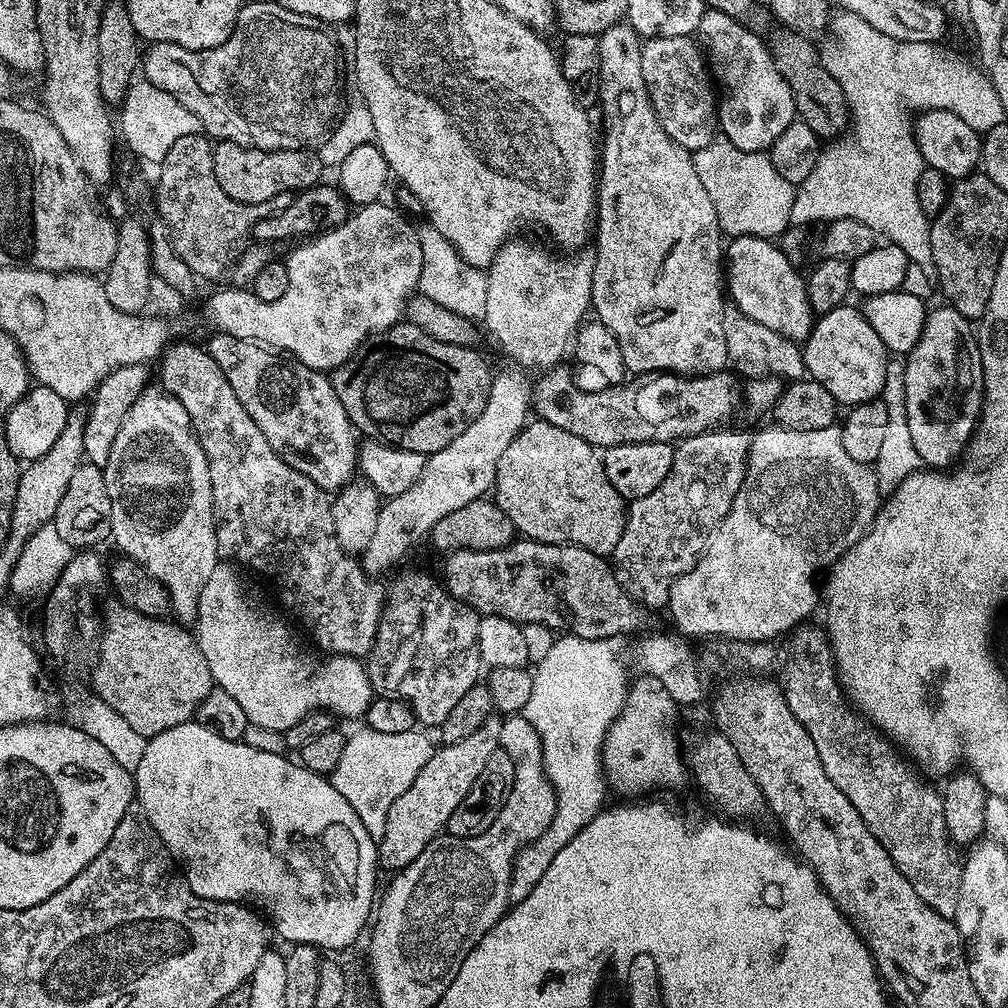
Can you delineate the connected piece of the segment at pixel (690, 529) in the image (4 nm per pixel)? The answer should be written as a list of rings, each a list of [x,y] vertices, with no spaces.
[[[724,426],[717,431],[703,432],[694,438],[679,441],[675,445],[674,462],[670,474],[666,474],[666,482],[662,482],[658,490],[646,494],[646,498],[638,498],[627,505],[624,530],[622,538],[618,538],[614,564],[617,569],[624,568],[624,588],[645,609],[663,609],[667,605],[674,582],[696,567],[742,486],[748,472],[748,451],[752,446],[753,433],[731,432],[730,429]]]

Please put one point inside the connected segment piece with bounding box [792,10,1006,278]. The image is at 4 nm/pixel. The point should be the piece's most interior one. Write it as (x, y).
(871, 175)

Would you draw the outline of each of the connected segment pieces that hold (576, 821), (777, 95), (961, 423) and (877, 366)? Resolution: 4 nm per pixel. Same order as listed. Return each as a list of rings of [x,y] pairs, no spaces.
[[[560,634],[556,636],[554,646],[550,646],[546,658],[532,672],[533,690],[522,715],[530,722],[530,726],[534,726],[534,730],[538,730],[540,735],[544,750],[544,769],[548,775],[548,781],[552,783],[552,788],[556,792],[556,814],[546,831],[531,844],[521,848],[516,856],[508,891],[509,901],[525,900],[530,890],[534,890],[534,886],[542,882],[542,874],[550,870],[550,862],[554,862],[554,854],[558,854],[562,846],[566,846],[566,842],[570,842],[570,838],[577,836],[605,807],[606,777],[602,759],[604,739],[612,723],[620,717],[620,712],[627,702],[630,687],[628,672],[624,669],[619,656],[624,643],[625,641],[618,636],[582,638],[571,634]]]
[[[715,10],[705,11],[698,36],[711,75],[722,93],[718,128],[723,139],[738,146],[738,150],[767,153],[778,134],[782,134],[782,130],[786,130],[786,126],[797,119],[792,91],[786,78],[782,78],[769,45],[765,41],[763,44],[756,37],[759,35],[741,21]]]
[[[943,306],[944,308],[934,307],[927,313],[925,325],[922,326],[921,337],[918,338],[917,344],[906,356],[903,361],[905,370],[905,400],[906,400],[906,419],[909,422],[911,441],[914,442],[914,447],[918,450],[921,461],[929,469],[932,470],[948,470],[953,467],[963,456],[965,448],[968,447],[968,441],[972,438],[972,433],[975,432],[977,424],[980,422],[980,410],[984,406],[984,375],[982,374],[982,354],[980,353],[980,341],[977,333],[974,331],[973,321],[967,320],[962,314],[958,314],[958,310],[951,306]]]
[[[841,306],[823,313],[815,321],[812,333],[802,344],[804,354],[804,367],[807,375],[813,380],[817,380],[830,394],[834,394],[837,405],[851,406],[870,402],[877,399],[883,390],[883,382],[886,380],[887,366],[890,361],[890,353],[884,347],[881,338],[874,332],[874,327],[864,317],[863,311],[859,307],[848,308]]]

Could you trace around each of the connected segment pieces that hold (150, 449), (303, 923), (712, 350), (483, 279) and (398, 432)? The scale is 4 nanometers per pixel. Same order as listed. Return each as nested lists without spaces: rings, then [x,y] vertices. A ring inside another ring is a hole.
[[[149,386],[144,389],[144,393],[130,406],[126,418],[118,426],[118,434],[110,446],[110,458],[102,465],[104,477],[106,478],[106,494],[110,494],[110,514],[112,515],[112,535],[111,539],[116,540],[116,544],[121,548],[123,555],[130,560],[138,560],[143,564],[144,569],[162,586],[166,586],[168,597],[172,603],[171,615],[175,617],[181,625],[195,625],[198,618],[198,598],[202,598],[202,586],[210,579],[210,574],[214,574],[218,563],[218,553],[216,551],[216,519],[212,513],[212,483],[210,482],[210,466],[206,462],[206,454],[198,442],[195,432],[192,430],[192,419],[186,414],[182,402],[174,398],[160,386]]]
[[[195,722],[170,726],[170,730],[162,730],[162,734],[148,740],[146,754],[142,754],[142,762],[138,762],[134,773],[134,796],[138,801],[139,811],[146,814],[150,826],[154,826],[158,838],[162,838],[166,850],[176,861],[185,882],[190,886],[190,890],[194,890],[194,894],[198,894],[198,898],[221,900],[231,904],[245,903],[263,910],[270,917],[275,935],[277,932],[282,939],[288,940],[289,945],[314,944],[321,950],[348,948],[363,932],[365,935],[374,912],[374,905],[378,900],[378,888],[376,892],[378,844],[368,833],[366,826],[362,826],[362,818],[354,814],[354,806],[350,806],[350,802],[346,802],[346,798],[338,794],[338,790],[327,775],[312,772],[295,759],[292,761],[287,758],[288,756],[284,754],[254,749],[238,740],[227,740],[214,734],[214,730]]]
[[[621,22],[621,23],[618,23],[618,24],[615,24],[615,25],[614,25],[614,26],[610,26],[610,27],[609,27],[609,28],[608,28],[608,29],[606,29],[606,31],[605,31],[605,32],[601,32],[601,33],[600,33],[600,35],[599,35],[599,37],[598,37],[598,77],[599,77],[599,76],[600,76],[600,80],[601,80],[601,84],[600,84],[600,104],[601,104],[601,106],[602,106],[602,107],[604,107],[604,144],[603,144],[603,140],[602,140],[602,147],[601,147],[601,148],[600,148],[600,149],[599,149],[599,152],[598,152],[598,199],[597,199],[597,202],[596,202],[596,212],[597,212],[597,213],[598,213],[598,215],[597,215],[597,216],[596,216],[596,217],[595,217],[595,220],[594,220],[594,251],[595,251],[595,254],[596,254],[596,265],[595,265],[595,266],[594,266],[594,274],[593,274],[593,275],[592,275],[592,307],[591,307],[591,311],[592,311],[592,312],[593,312],[593,313],[594,313],[594,316],[595,316],[595,319],[597,319],[597,320],[599,320],[599,321],[600,321],[600,323],[601,323],[601,324],[604,324],[604,325],[605,325],[605,326],[607,326],[607,328],[608,328],[608,329],[609,329],[609,330],[610,330],[610,334],[614,334],[614,338],[618,338],[618,346],[619,346],[619,347],[620,347],[620,349],[621,349],[621,350],[622,350],[622,360],[623,360],[623,362],[624,362],[624,367],[625,367],[625,369],[627,369],[627,371],[628,371],[628,372],[629,372],[629,373],[632,373],[632,372],[650,372],[650,373],[646,373],[646,374],[659,374],[659,373],[673,373],[673,374],[681,374],[681,373],[680,373],[680,372],[688,372],[688,373],[684,373],[684,374],[687,374],[687,375],[688,375],[688,376],[689,376],[689,377],[693,377],[693,376],[703,376],[703,375],[705,375],[705,374],[707,374],[707,373],[710,373],[710,372],[719,372],[719,371],[721,371],[721,369],[723,369],[723,368],[724,368],[724,367],[725,367],[725,365],[727,365],[727,364],[728,364],[728,351],[727,351],[727,350],[726,350],[726,330],[722,330],[722,322],[723,322],[723,321],[724,321],[724,310],[725,310],[725,307],[726,307],[726,284],[725,284],[725,281],[724,281],[724,280],[723,280],[723,279],[722,279],[722,244],[721,244],[721,248],[720,248],[720,240],[721,240],[721,241],[722,241],[722,233],[721,233],[721,230],[720,230],[720,223],[719,223],[719,222],[718,222],[718,214],[717,214],[717,213],[716,213],[716,211],[715,211],[715,210],[714,210],[714,202],[710,202],[710,194],[706,194],[706,186],[702,186],[702,178],[698,178],[698,170],[697,170],[697,169],[696,169],[696,162],[695,162],[695,159],[694,159],[694,156],[693,156],[693,153],[691,153],[691,152],[689,152],[689,151],[688,151],[688,149],[687,149],[687,148],[683,148],[683,147],[682,147],[682,146],[678,146],[678,142],[674,142],[674,138],[670,138],[670,134],[666,134],[666,130],[662,130],[662,122],[658,122],[658,114],[654,114],[654,106],[653,106],[653,105],[652,105],[652,103],[651,103],[651,102],[650,102],[650,94],[649,94],[649,93],[648,93],[648,91],[647,91],[647,90],[646,90],[646,78],[642,78],[642,50],[643,50],[643,49],[644,49],[644,45],[643,45],[643,43],[642,43],[642,38],[641,38],[641,37],[640,37],[640,36],[639,36],[639,35],[638,35],[638,34],[637,34],[637,32],[635,32],[635,31],[634,31],[634,29],[632,29],[632,25],[631,25],[631,24],[629,24],[629,23],[627,23],[627,22]]]
[[[424,226],[419,229],[420,245],[424,255],[422,274],[419,275],[419,293],[440,306],[471,320],[481,319],[486,308],[487,273],[460,257],[458,250],[436,228]]]
[[[401,322],[373,335],[352,359],[331,373],[330,379],[338,398],[342,398],[342,406],[346,406],[353,429],[361,437],[392,448],[421,452],[427,458],[450,446],[486,406],[493,373],[488,372],[487,362],[476,350],[463,344],[438,342],[438,338],[430,338],[418,325]]]

